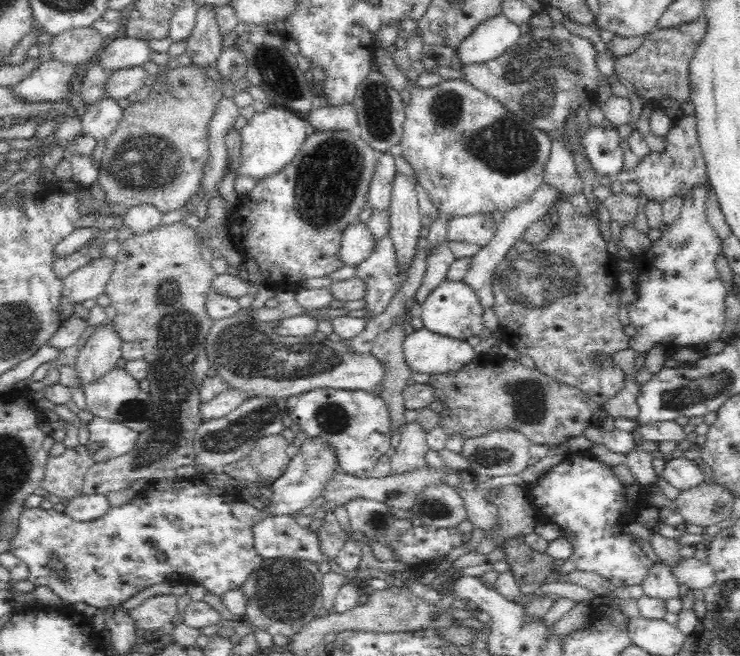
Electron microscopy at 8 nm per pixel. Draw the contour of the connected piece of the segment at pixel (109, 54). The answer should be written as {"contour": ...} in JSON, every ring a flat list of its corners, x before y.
{"contour":[[121,35,107,41,98,61,108,69,118,70,143,65,153,52,148,39]]}

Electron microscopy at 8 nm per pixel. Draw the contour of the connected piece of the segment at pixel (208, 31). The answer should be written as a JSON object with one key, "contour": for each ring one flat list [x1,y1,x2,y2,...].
{"contour":[[204,3,199,6,186,53,190,55,192,63,204,69,208,62,215,66,215,60,221,52,222,37,216,22,215,6]]}

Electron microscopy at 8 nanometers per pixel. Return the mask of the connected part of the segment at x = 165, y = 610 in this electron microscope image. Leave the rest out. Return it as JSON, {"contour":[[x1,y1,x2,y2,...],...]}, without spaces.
{"contour":[[174,594,153,595,129,614,137,628,149,633,170,623,177,613,177,606,178,596]]}

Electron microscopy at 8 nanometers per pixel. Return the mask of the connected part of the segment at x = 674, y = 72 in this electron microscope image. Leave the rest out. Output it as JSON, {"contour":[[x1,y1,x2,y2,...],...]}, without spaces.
{"contour":[[705,14,680,26,655,28,645,35,642,44,634,52,613,58,614,73,607,76,609,84,624,83,630,88,636,88,642,98,653,103,664,98,671,98,680,105,689,102,691,100,690,61,706,34,706,28,708,28,708,19]]}

